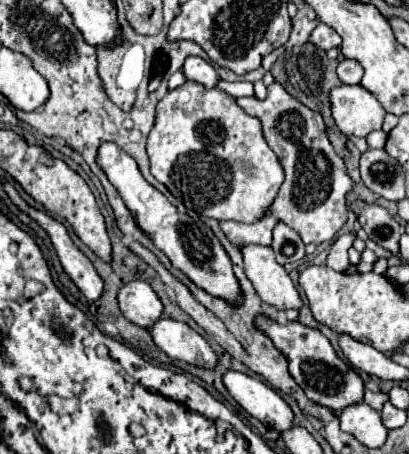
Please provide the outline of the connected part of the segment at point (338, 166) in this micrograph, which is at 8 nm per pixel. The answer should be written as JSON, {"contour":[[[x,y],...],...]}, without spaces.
{"contour":[[[278,82],[268,86],[268,96],[264,100],[258,98],[238,98],[238,106],[252,116],[258,116],[262,122],[264,138],[268,146],[276,152],[280,162],[284,164],[286,180],[268,210],[268,216],[256,224],[242,224],[242,222],[220,222],[222,232],[234,246],[244,244],[272,244],[272,228],[276,222],[284,222],[294,228],[304,244],[322,244],[336,236],[336,232],[346,222],[346,194],[352,188],[352,180],[346,174],[342,158],[334,152],[328,136],[326,126],[320,112],[306,108],[294,96],[290,96]]]}

